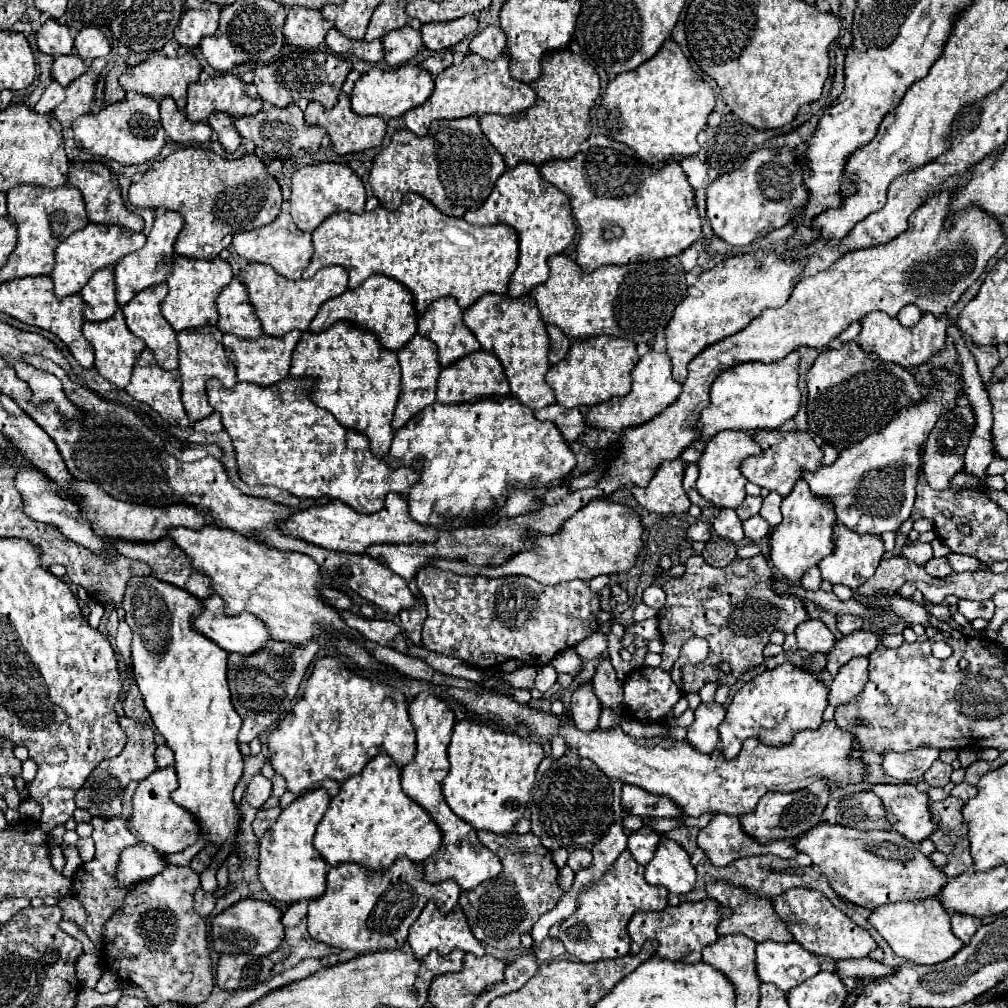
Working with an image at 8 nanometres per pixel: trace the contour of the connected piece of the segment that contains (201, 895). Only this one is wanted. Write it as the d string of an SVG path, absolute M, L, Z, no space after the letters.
M201 888L195 892L195 904L193 904L195 912L203 918L207 918L211 914L211 910L215 908L215 898L213 892L203 892Z

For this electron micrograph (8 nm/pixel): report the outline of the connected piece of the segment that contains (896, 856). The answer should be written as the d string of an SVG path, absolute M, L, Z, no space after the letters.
M821 822L807 834L793 838L793 846L813 860L837 896L867 910L899 900L939 896L947 882L945 874L935 868L931 860L913 846L913 842L897 832L863 832L841 824Z

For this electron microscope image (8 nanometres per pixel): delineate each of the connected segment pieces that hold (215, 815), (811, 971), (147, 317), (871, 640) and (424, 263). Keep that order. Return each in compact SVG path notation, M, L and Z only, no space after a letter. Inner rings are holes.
M133 576L127 584L121 606L125 608L125 620L133 630L133 676L157 732L163 734L167 746L175 752L179 788L171 794L171 798L197 816L203 834L207 834L211 842L223 844L229 836L237 836L239 832L241 816L233 804L233 788L243 772L243 756L237 748L241 718L231 704L227 684L229 654L223 648L217 648L213 640L205 640L201 632L193 632L191 624L193 616L197 616L197 608L201 608L201 600L189 596L189 592L181 592L181 588L173 588L171 584L157 580L155 576Z
M761 942L757 944L757 976L771 982L783 992L799 986L803 980L819 972L819 962L797 942Z
M157 284L151 286L147 290L141 290L133 300L129 300L129 304L125 304L121 310L125 314L127 326L129 330L139 336L147 348L153 352L157 364L163 370L175 370L179 366L179 348L177 348L177 332L173 328L169 328L169 322L161 316L161 302L167 296L167 284Z
M859 630L859 632L853 632L849 636L843 636L835 648L827 654L827 670L831 676L835 676L839 672L839 668L843 664L847 664L851 658L857 658L857 656L869 656L879 644L879 638L877 638L877 632L865 632L865 630Z
M413 192L403 196L403 202L397 210L387 210L379 206L363 214L337 212L313 230L315 254L311 258L311 264L305 268L303 278L311 278L319 268L337 264L349 272L349 288L357 288L371 274L385 274L385 276L399 280L413 292L415 308L419 314L423 314L427 306L441 296L453 296L457 298L461 308L467 308L485 292L505 294L511 274L517 268L517 256L519 256L517 232L507 224L497 224L497 226L495 224L493 226L469 224L467 226L469 230L463 226L467 226L463 220L443 214L431 202L427 202L427 198L413 194Z

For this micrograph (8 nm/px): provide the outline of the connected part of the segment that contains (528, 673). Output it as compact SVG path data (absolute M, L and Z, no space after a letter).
M523 666L511 674L503 674L505 682L509 682L513 688L533 688L535 676L537 676L535 666Z

